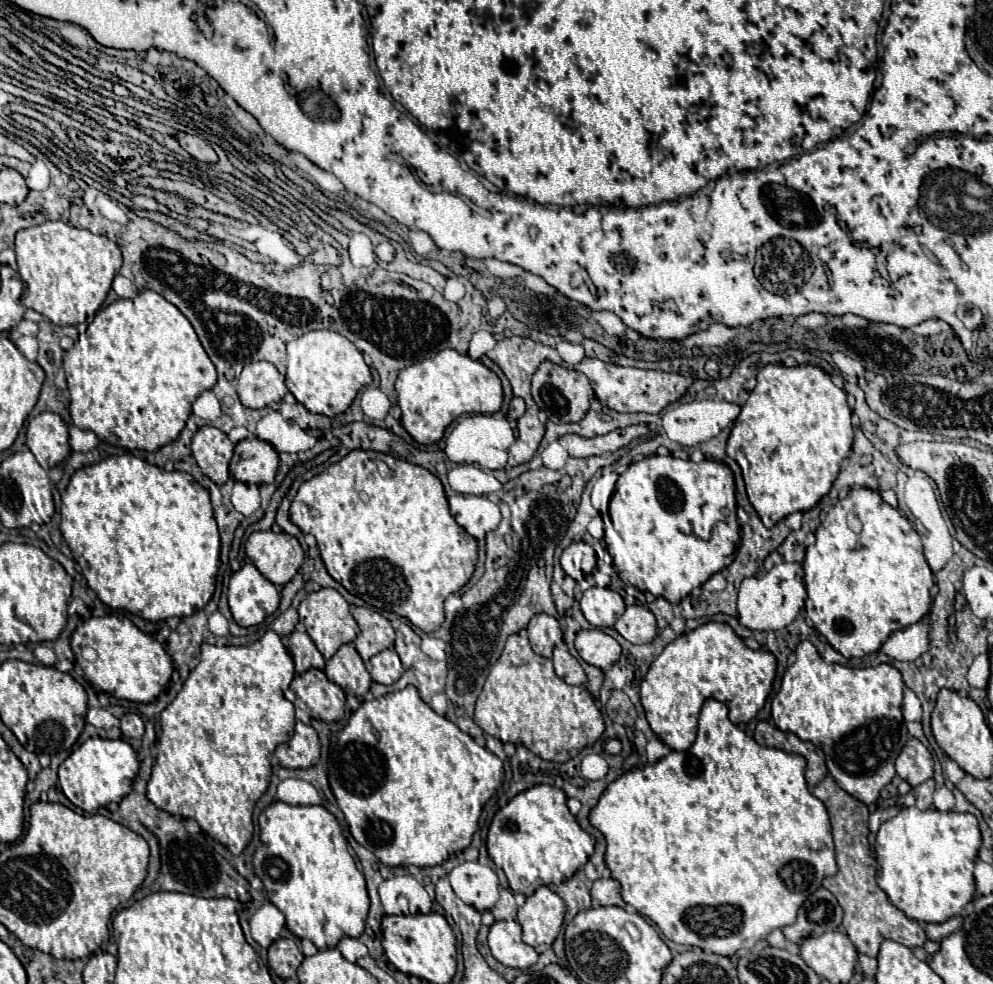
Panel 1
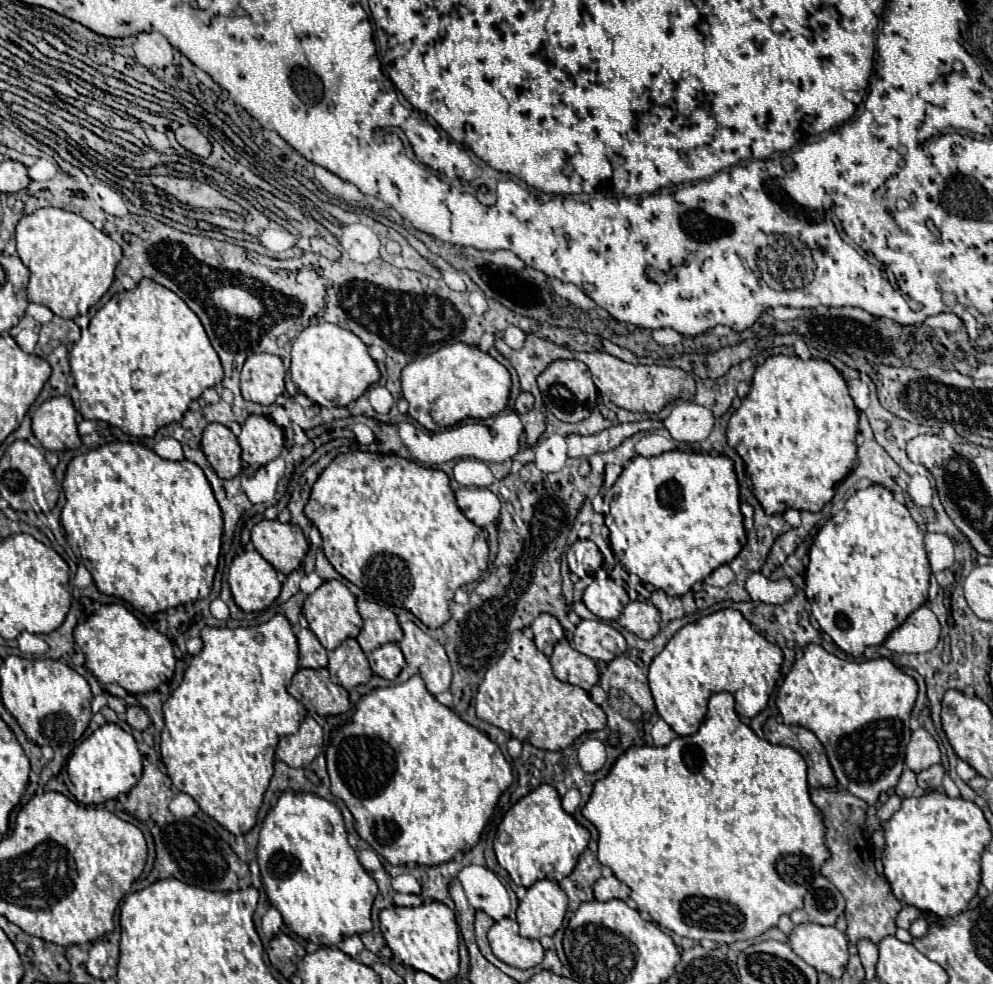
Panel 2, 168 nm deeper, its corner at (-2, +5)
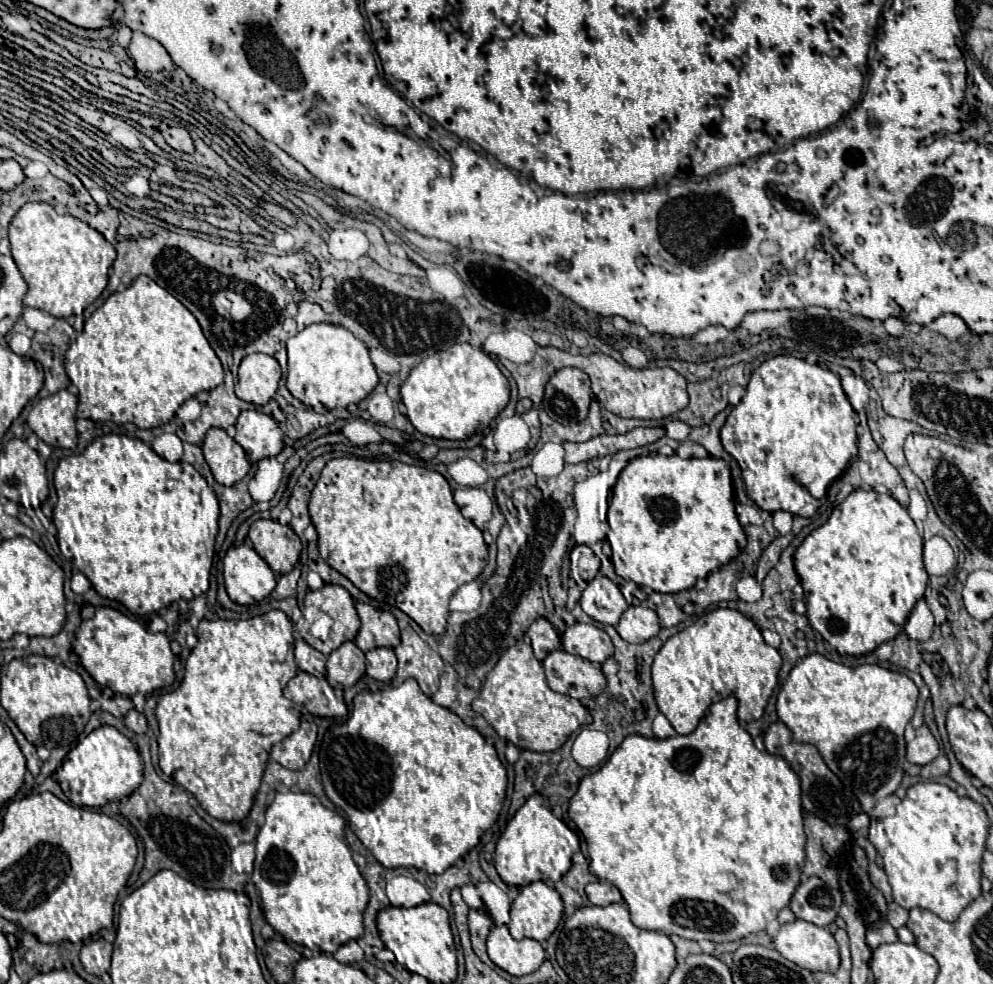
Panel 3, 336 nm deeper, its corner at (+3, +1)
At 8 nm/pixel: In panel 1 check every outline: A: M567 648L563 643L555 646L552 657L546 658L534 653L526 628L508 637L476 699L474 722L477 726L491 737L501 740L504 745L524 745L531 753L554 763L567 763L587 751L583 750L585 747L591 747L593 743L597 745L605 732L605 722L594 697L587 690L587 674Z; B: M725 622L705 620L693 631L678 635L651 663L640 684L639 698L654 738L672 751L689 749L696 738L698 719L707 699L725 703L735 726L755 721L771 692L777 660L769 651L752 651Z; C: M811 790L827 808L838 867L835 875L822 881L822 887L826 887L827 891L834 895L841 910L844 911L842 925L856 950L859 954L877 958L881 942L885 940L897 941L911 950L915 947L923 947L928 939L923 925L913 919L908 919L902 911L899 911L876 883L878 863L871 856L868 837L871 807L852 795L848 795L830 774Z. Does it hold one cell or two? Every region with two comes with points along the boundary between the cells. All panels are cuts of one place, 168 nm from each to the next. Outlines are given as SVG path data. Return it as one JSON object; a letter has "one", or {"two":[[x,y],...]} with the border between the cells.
{"A":{"two":[[550,657],[554,672],[565,682],[585,686]]},"B":"one","C":"one"}

